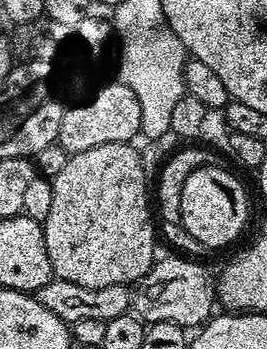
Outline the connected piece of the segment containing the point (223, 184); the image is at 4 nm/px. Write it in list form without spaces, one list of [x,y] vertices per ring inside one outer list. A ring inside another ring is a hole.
[[[216,163],[204,165],[191,171],[183,189],[183,211],[181,226],[206,250],[225,249],[241,237],[249,225],[249,193],[245,185],[229,169],[220,169]]]

